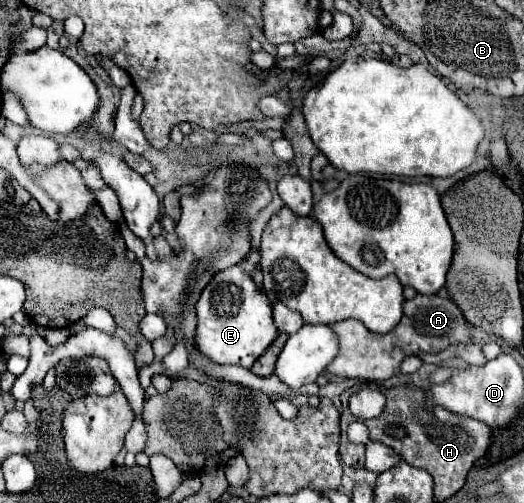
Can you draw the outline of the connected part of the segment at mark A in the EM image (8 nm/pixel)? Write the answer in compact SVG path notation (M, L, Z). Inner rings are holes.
M415 295L413 299L403 303L403 319L399 325L385 333L373 333L365 329L359 319L345 319L331 325L333 331L339 335L341 351L339 357L327 367L331 375L341 375L349 379L363 379L363 381L385 381L399 373L399 365L409 355L419 353L439 353L451 345L469 345L473 343L471 325L465 321L461 309L451 299L443 299L439 295Z

